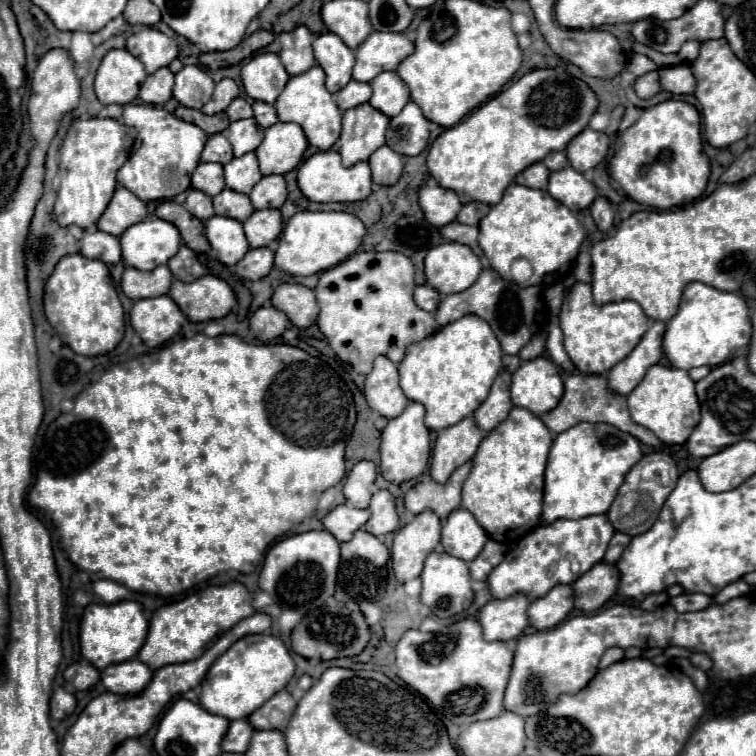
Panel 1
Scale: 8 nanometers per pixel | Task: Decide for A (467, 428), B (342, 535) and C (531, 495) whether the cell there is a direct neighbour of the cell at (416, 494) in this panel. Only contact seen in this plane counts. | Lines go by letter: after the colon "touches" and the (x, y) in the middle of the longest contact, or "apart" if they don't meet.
A: touches (450, 474)
B: apart
C: touches (463, 483)

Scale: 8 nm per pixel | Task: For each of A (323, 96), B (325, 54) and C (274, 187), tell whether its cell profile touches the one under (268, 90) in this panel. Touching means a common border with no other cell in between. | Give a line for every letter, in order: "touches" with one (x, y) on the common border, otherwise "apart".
A: touches (281, 91)
B: apart
C: apart

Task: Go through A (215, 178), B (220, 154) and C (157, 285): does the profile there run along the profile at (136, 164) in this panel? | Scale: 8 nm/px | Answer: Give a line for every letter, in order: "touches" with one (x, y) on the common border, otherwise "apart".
A: touches (192, 173)
B: touches (203, 147)
C: apart

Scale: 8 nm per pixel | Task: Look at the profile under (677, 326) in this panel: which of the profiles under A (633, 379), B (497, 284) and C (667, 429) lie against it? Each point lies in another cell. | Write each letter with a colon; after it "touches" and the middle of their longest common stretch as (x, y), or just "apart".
A: touches (662, 340)
B: apart
C: touches (675, 367)

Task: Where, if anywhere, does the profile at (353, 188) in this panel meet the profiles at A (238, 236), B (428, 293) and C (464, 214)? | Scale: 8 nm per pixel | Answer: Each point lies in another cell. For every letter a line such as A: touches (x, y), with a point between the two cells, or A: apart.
A: apart
B: apart
C: apart

